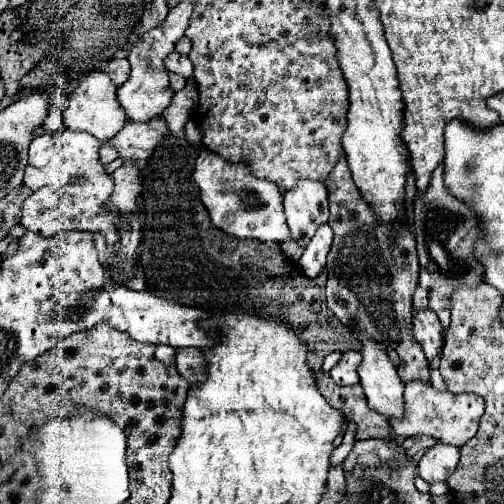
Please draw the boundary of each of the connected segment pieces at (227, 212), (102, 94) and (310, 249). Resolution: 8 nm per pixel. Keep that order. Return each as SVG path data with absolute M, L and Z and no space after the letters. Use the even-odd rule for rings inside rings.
M202 150L196 160L194 180L200 188L202 204L208 208L214 226L218 226L220 230L238 238L256 238L272 242L290 240L288 224L284 218L282 194L278 186L252 176L248 172L248 166L232 164L216 156L214 152L210 154L208 150Z
M106 72L86 74L82 84L70 94L70 106L64 112L66 128L90 132L92 136L96 136L102 142L108 142L110 138L114 138L124 128L124 124L128 122L128 116L116 98L116 90L118 90L118 86L110 80L110 76Z
M322 224L318 228L316 236L312 238L312 242L306 246L302 258L298 260L302 266L302 272L308 278L318 278L324 272L330 244L332 244L332 228L330 228L330 224Z

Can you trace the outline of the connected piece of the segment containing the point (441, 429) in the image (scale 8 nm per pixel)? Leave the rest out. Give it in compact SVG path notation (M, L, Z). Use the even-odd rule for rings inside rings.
M414 382L414 384L406 384L404 416L392 418L392 420L388 420L388 424L390 424L390 430L396 438L426 434L426 436L432 436L440 442L446 442L452 446L462 446L464 442L468 442L476 434L482 412L484 412L484 400L480 400L480 396L476 396L476 394L436 392L430 384Z

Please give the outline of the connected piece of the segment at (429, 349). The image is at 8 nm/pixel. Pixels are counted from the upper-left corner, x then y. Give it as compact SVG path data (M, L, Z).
M432 310L414 312L414 336L420 342L426 358L430 362L436 360L440 354L444 336L442 336L442 324Z

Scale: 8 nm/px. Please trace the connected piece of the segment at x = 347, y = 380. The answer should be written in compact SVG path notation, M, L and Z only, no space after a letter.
M348 350L342 354L340 362L330 370L330 376L332 380L338 384L338 386L350 386L350 384L358 384L358 364L360 364L362 356L360 352L356 350Z

